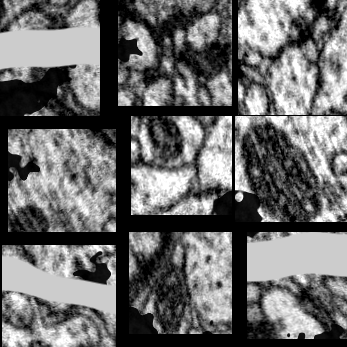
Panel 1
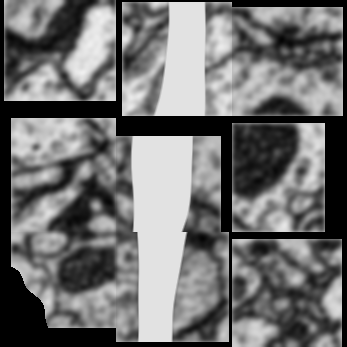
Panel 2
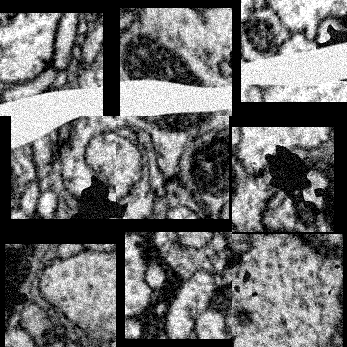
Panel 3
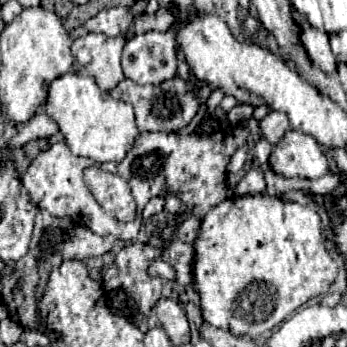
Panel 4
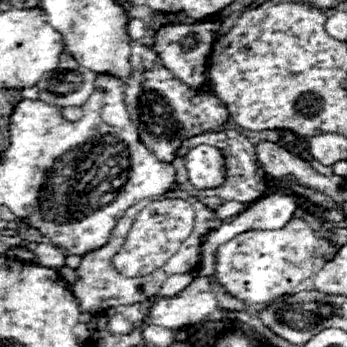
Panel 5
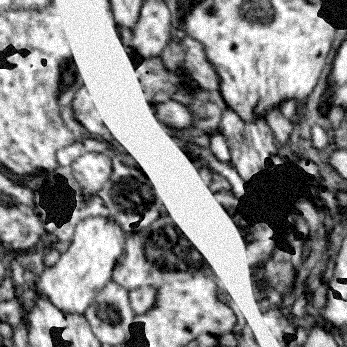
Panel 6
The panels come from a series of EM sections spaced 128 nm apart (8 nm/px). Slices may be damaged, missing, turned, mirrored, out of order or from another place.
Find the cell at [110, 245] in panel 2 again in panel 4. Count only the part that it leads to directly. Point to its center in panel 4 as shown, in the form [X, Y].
[72, 314]

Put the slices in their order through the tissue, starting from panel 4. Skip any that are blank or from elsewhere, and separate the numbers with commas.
4, 6, 3, 5, 1, 2

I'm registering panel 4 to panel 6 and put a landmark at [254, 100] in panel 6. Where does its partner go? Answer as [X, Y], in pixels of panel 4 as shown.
[237, 223]

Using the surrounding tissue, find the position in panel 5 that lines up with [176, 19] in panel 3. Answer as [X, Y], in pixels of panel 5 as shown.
[27, 163]

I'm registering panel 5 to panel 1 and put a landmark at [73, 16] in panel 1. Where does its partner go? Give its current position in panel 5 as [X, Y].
[161, 15]

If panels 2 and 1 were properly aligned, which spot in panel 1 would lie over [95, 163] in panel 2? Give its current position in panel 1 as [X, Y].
[143, 0]

